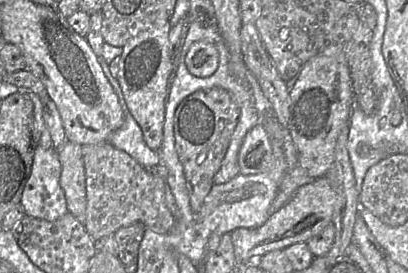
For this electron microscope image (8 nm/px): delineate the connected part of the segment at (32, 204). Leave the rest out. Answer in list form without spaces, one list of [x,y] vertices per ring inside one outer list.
[[[36,145],[31,173],[19,206],[26,216],[55,221],[67,213],[60,175],[61,163],[57,151]]]

